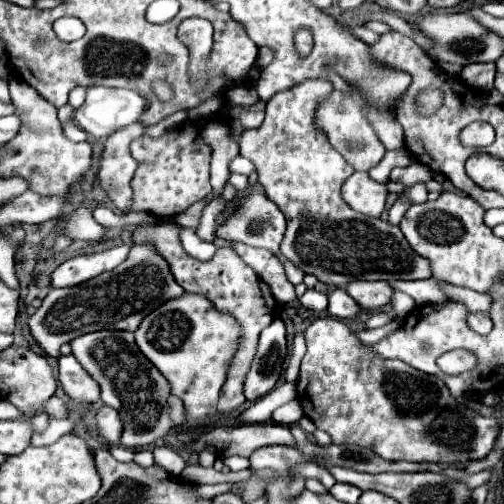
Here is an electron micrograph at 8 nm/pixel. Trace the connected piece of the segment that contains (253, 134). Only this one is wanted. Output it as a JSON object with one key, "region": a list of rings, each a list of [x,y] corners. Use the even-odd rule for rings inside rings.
{"region":[[[306,79],[290,89],[278,91],[266,103],[264,123],[258,129],[248,129],[240,135],[240,155],[256,165],[260,185],[288,221],[280,245],[282,255],[304,273],[312,273],[318,281],[336,287],[356,279],[428,279],[432,275],[428,261],[410,249],[398,225],[356,213],[340,197],[340,187],[354,169],[314,127],[316,103],[330,91],[332,83],[326,79]],[[308,227],[320,229],[322,237],[318,237],[318,247],[310,245],[308,237],[300,237]]]}

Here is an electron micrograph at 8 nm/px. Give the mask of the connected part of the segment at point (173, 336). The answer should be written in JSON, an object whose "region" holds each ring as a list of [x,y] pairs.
{"region":[[[184,293],[176,299],[170,299],[170,301],[162,303],[154,313],[150,313],[140,323],[140,327],[134,331],[134,339],[136,339],[138,349],[144,353],[144,357],[168,379],[172,395],[182,399],[184,409],[186,409],[186,427],[184,427],[186,431],[198,429],[198,427],[206,425],[210,419],[216,417],[218,393],[220,393],[220,389],[226,381],[230,361],[238,353],[238,347],[240,347],[240,341],[242,341],[242,329],[232,315],[220,313],[214,307],[214,303],[204,295]]]}

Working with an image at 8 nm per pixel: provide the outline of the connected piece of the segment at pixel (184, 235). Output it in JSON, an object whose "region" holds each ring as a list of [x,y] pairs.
{"region":[[[180,229],[180,239],[182,239],[182,247],[188,255],[192,255],[194,259],[200,259],[200,261],[208,261],[214,257],[216,253],[216,245],[214,243],[206,243],[202,241],[192,229]]]}

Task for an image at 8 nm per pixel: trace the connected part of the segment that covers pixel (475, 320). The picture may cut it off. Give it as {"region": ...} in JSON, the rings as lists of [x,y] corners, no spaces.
{"region":[[[472,313],[472,315],[468,317],[468,325],[470,325],[476,333],[480,333],[480,335],[484,335],[484,333],[488,333],[488,331],[492,329],[492,321],[488,321],[488,315],[486,315],[486,313]]]}

